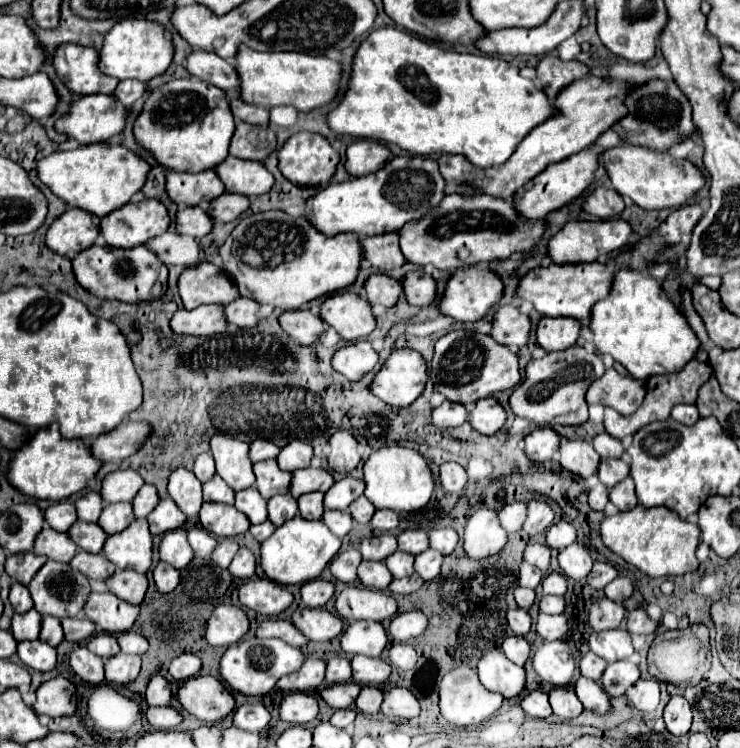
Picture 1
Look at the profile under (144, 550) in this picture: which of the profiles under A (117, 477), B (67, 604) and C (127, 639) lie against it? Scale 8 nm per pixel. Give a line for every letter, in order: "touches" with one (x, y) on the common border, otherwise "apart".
A: apart
B: apart
C: apart

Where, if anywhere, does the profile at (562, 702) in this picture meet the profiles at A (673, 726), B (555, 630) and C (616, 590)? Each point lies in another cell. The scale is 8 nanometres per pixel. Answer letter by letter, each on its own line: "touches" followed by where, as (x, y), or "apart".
A: apart
B: apart
C: apart

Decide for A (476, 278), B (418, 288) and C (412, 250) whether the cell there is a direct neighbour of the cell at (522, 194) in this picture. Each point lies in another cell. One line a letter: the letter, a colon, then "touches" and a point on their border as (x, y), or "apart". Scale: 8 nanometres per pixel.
A: apart
B: apart
C: touches (521, 216)

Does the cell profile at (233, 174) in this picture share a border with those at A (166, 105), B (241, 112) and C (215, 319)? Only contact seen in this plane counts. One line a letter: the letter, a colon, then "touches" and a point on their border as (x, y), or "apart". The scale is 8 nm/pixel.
A: touches (220, 161)
B: apart
C: apart

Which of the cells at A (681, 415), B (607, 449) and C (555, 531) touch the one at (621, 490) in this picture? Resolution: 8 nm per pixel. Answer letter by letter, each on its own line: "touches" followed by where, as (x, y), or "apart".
A: apart
B: apart
C: apart

